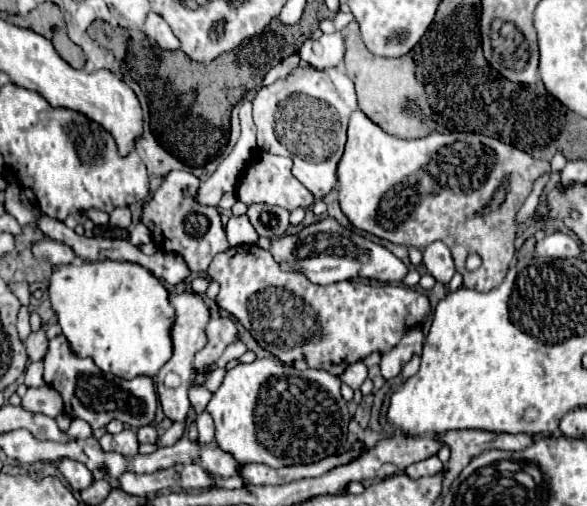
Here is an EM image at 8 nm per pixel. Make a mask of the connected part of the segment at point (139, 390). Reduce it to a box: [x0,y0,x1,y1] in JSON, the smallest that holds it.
[43,335,157,429]

